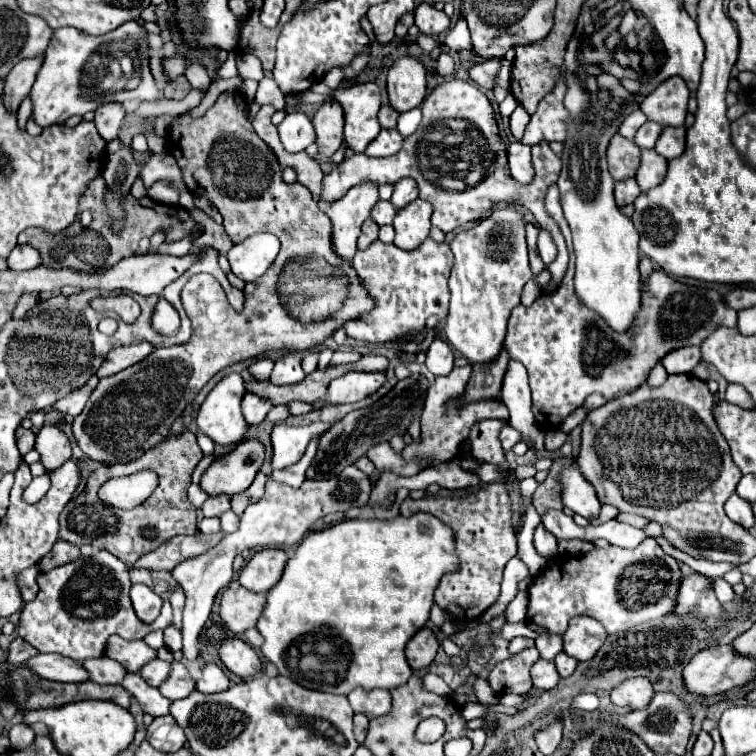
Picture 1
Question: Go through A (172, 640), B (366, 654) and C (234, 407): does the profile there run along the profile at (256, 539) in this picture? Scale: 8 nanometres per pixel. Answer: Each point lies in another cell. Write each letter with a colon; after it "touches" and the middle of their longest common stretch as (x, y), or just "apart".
A: touches (181, 639)
B: touches (302, 538)
C: apart

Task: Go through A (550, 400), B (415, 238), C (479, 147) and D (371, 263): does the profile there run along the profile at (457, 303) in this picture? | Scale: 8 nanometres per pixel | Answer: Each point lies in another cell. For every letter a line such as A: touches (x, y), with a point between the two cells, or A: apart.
A: touches (507, 324)
B: apart
C: touches (468, 225)
D: touches (448, 279)

